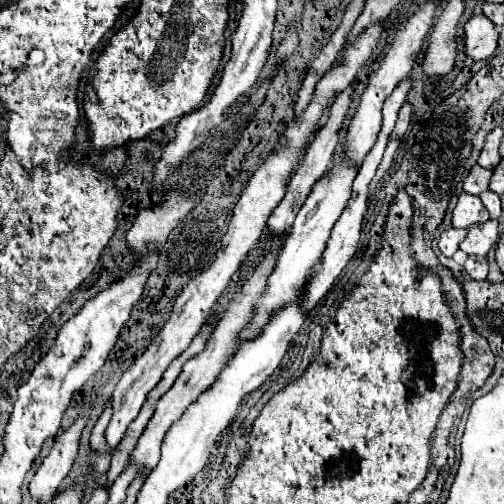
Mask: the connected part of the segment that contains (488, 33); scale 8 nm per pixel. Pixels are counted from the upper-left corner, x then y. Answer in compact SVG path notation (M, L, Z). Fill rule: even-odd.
M474 15L464 25L464 51L474 61L488 61L498 47L498 29L484 17Z

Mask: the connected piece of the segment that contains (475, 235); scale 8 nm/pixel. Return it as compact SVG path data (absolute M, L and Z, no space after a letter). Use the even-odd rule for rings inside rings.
M486 221L472 225L468 229L468 237L460 243L460 249L468 255L488 255L488 251L498 241L498 221Z

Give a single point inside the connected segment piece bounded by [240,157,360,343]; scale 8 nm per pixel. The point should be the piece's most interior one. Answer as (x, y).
(307, 239)

